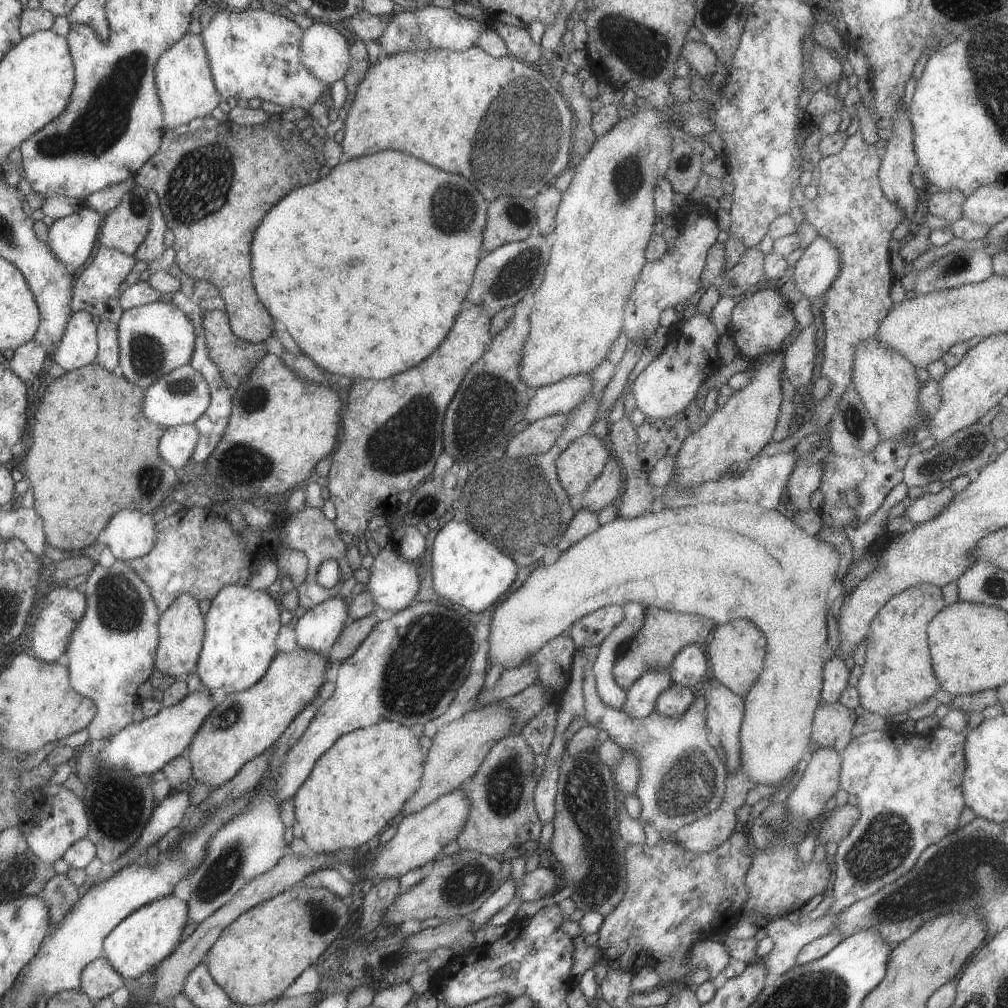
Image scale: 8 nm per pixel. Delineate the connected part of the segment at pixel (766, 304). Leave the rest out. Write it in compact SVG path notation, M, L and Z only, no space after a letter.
M777 288L755 290L751 295L734 304L731 310L731 321L726 334L733 340L738 354L748 358L749 362L758 359L767 353L783 351L787 341L796 332L796 320L790 305L786 304L782 297L782 291Z

